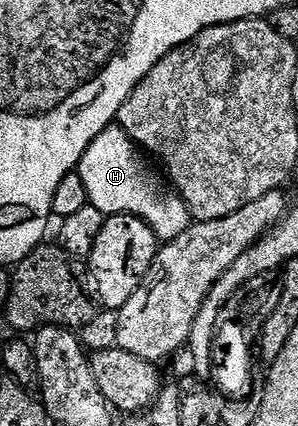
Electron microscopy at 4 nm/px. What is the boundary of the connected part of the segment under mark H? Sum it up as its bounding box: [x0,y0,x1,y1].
[76,123,192,243]

